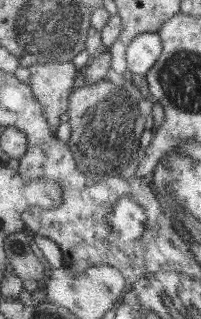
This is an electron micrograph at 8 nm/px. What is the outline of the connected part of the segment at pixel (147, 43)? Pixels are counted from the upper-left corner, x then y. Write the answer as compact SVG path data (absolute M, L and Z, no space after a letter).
M147 32L136 37L127 50L128 68L144 75L162 56L163 39L158 32Z

